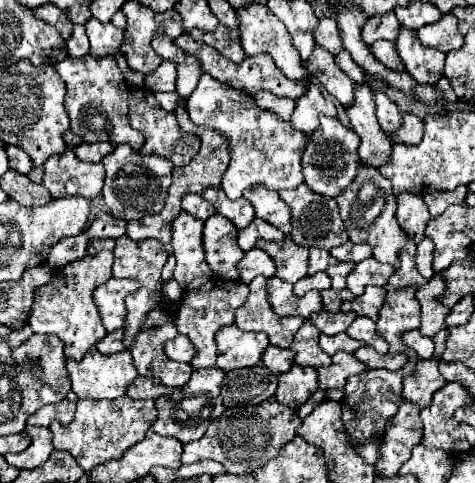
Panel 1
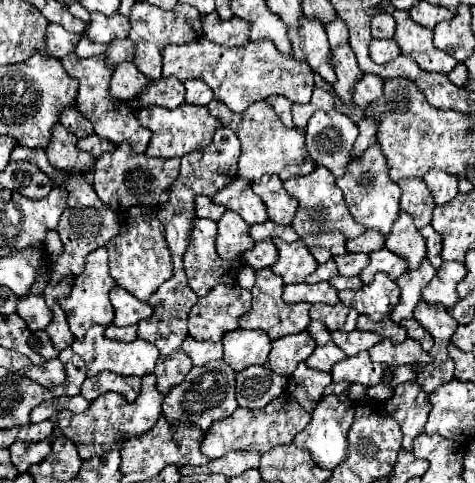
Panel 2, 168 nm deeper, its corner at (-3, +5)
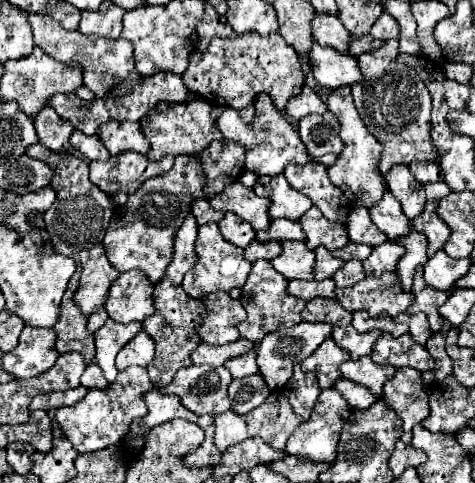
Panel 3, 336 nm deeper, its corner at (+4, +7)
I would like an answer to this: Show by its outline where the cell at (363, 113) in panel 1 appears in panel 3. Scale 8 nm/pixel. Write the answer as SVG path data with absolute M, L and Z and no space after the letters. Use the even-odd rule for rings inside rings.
M314 14L312 18L312 34L322 46L332 46L340 52L348 52L348 36L350 32L344 28L338 16L334 14Z

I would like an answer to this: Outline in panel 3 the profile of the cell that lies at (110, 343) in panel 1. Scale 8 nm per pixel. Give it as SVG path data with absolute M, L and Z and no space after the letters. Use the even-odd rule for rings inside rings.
M108 320L102 328L94 332L96 336L96 364L104 372L104 378L108 382L114 382L118 376L114 358L116 354L142 330L140 322L130 322L130 324L120 324L114 320Z

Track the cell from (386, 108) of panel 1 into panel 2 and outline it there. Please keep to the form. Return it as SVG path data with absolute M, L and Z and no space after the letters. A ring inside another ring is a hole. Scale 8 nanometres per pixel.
M365 74L361 82L355 84L355 94L353 94L353 100L355 100L355 106L365 114L367 108L379 100L383 96L383 80L379 76L373 76L373 74Z

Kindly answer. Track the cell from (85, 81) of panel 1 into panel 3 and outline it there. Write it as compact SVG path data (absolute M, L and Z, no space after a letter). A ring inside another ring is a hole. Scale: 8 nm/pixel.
M110 120L108 124L102 124L98 128L98 136L100 140L106 144L110 154L120 154L120 152L140 152L140 154L148 154L148 140L142 134L140 122L136 124L128 124L128 122L120 122L120 120Z

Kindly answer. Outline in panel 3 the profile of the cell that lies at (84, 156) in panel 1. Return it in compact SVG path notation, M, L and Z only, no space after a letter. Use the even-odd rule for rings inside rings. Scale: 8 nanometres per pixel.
M74 130L70 136L70 144L74 150L78 150L88 160L108 160L110 152L104 148L104 144L98 140L98 136L86 136L80 130Z

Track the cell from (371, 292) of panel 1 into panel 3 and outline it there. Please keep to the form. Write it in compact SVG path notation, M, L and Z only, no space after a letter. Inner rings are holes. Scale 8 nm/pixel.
M384 272L380 278L366 276L350 288L336 288L336 300L350 312L366 310L372 318L388 312L392 318L412 304L412 292L406 292L396 272Z

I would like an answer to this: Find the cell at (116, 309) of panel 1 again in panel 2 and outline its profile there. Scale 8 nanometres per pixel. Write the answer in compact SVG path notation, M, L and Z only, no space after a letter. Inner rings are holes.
M115 286L109 294L109 300L115 308L115 326L131 326L131 324L139 324L141 320L151 316L151 306L147 302L137 300L135 296L131 296L127 290L123 290L121 286Z

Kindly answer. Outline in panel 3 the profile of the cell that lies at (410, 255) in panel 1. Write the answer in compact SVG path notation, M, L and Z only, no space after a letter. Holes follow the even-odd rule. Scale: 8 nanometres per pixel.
M384 192L384 196L370 208L372 222L388 236L388 240L396 240L398 236L408 234L408 218L404 216L400 202L392 196L392 192Z

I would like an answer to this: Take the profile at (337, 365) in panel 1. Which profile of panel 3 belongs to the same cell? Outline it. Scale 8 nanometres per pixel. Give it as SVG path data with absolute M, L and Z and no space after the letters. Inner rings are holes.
M362 356L360 360L348 360L348 362L344 362L340 366L340 372L342 372L344 378L362 384L372 394L376 394L378 398L382 398L382 388L394 376L396 368L374 364L370 356Z

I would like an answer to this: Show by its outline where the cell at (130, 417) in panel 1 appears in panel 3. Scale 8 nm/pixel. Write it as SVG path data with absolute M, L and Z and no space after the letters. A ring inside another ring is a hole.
M140 366L126 368L124 372L120 372L116 376L116 380L108 388L90 390L74 406L64 406L64 408L56 410L56 422L60 424L66 438L74 444L74 448L80 454L102 450L106 446L118 444L126 436L132 420L142 418L146 414L144 394L148 390L152 390L152 388L154 386L152 386L152 382L148 378L146 368L140 368Z

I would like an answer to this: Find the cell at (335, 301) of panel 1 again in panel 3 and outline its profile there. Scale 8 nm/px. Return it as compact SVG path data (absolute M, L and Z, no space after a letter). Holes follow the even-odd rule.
M348 260L336 274L334 274L334 280L336 280L336 286L354 286L358 284L360 280L364 280L364 266L360 260Z

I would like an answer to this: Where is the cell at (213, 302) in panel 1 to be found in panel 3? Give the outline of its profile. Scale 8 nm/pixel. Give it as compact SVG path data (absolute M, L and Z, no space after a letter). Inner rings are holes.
M214 292L204 296L202 300L208 312L198 326L200 338L212 346L236 342L240 338L236 324L246 320L246 310L240 300L232 300L228 292Z

